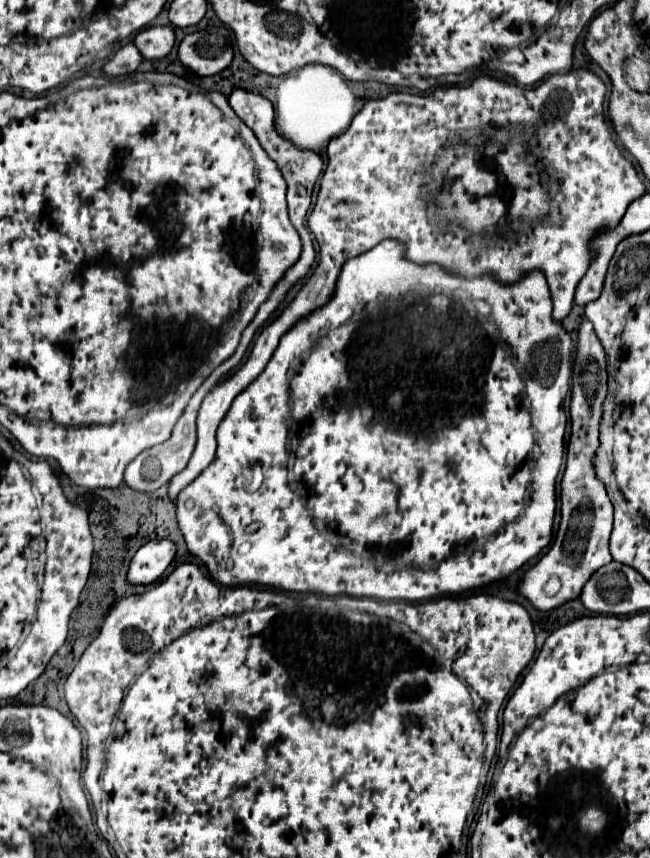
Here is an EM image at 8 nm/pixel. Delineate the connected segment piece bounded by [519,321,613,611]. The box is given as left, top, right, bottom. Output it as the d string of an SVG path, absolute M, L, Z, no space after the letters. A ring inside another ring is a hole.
M583 321L579 329L579 343L573 365L573 399L571 399L571 437L567 447L567 467L561 479L561 527L551 549L541 557L541 561L525 573L525 581L519 591L541 611L559 607L561 603L579 597L587 579L603 565L611 563L609 535L613 527L613 505L607 497L605 485L597 479L593 467L593 455L599 449L599 423L603 417L603 403L607 397L607 367L605 351L593 325ZM557 575L561 579L561 589L557 595L547 595L543 587L549 577Z

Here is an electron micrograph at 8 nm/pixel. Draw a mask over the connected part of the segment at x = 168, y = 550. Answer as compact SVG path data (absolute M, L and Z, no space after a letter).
M149 541L131 559L127 571L129 585L151 585L155 583L175 557L175 543L171 541Z

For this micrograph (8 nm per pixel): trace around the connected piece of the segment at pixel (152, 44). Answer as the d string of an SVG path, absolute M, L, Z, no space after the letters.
M149 27L137 33L133 45L145 59L165 57L175 43L175 33L171 27Z

